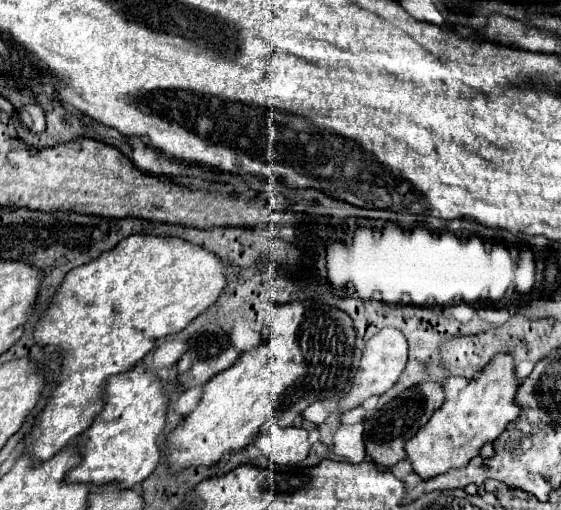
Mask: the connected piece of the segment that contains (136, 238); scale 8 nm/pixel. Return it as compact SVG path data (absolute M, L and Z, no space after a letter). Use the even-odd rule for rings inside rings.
M132 234L120 240L116 248L102 252L96 260L68 272L60 290L52 298L50 308L36 326L34 336L38 344L52 344L60 348L60 354L64 354L58 386L54 388L44 412L36 418L26 440L26 448L36 456L36 460L52 458L68 442L76 440L76 436L88 430L106 402L104 388L110 376L134 368L156 346L158 338L184 330L190 320L214 306L226 288L228 268L230 264L222 262L222 258L216 258L216 254L182 238Z

